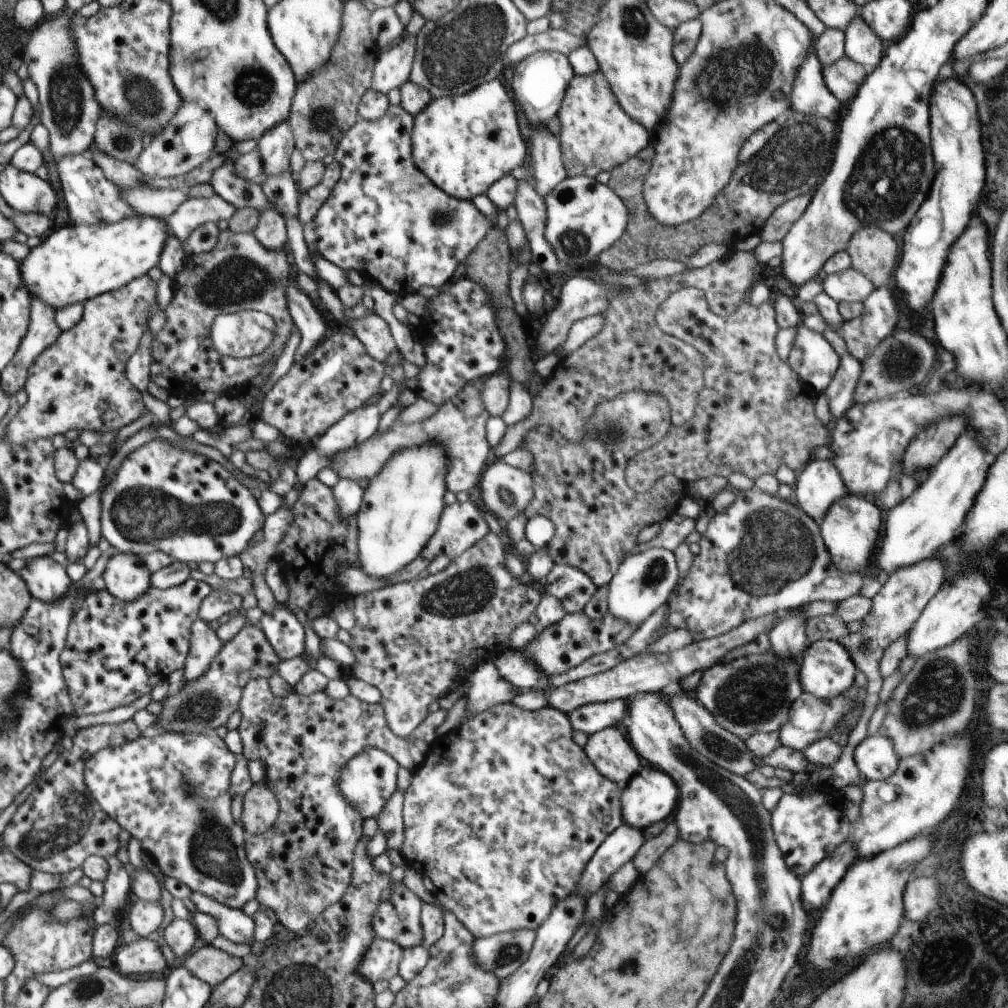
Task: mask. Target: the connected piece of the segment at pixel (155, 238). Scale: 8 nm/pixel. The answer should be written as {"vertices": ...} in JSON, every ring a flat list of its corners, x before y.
{"vertices":[[134,214,120,222,74,223,52,231,20,263,24,287,28,288,31,298,44,300,56,311,72,304,87,303,147,275,159,264,170,231,167,220,144,214]]}

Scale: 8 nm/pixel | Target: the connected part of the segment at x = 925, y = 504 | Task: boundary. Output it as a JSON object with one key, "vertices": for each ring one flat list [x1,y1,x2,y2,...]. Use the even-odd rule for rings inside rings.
{"vertices":[[974,431,962,433,950,450,927,472,910,498,893,507,886,515,886,534,878,554,878,566,887,574,935,556,958,537,966,515,986,482,991,459,986,462,984,447]]}

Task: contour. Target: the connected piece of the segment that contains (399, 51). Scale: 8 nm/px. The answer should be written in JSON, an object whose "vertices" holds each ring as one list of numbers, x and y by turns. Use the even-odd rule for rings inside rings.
{"vertices":[[404,36,400,44,383,52,374,66,370,90,388,96,390,90,401,88,410,78,416,43]]}

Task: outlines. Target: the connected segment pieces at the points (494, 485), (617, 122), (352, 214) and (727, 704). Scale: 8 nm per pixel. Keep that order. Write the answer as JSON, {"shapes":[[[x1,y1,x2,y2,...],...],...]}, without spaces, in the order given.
{"shapes":[[[501,458,481,475,478,486,482,489,483,506,488,508,488,512,497,519,501,518,507,524,514,519,522,520,524,510,528,508,528,504,534,497,534,482,531,474,520,468,509,466]],[[601,71,572,78,557,119,560,122,558,136,567,177,585,175,596,178,603,171,613,171,652,142,653,133,624,112]],[[391,105,386,110,386,113,380,116,378,120,374,120,374,122,368,122,368,120,359,118,356,124,346,132,344,138,340,140,334,152,334,160,340,164,340,180,336,182,336,185,332,188,331,196,322,204,312,222,303,226,304,242,306,242,311,256,314,256,314,253,316,253,318,256,322,256,324,260,328,260,328,262,344,271,354,269,363,278,369,278,376,285,382,286,384,290,392,292,398,298,417,293,421,288,426,286,440,289,445,283,448,283,450,277,454,274,456,268,458,268,458,264,468,259,474,248,486,237,488,230,496,224,496,220,494,222,488,220,486,216,483,216,475,208,471,201,448,196,446,192,435,186,428,179,428,176,425,176,424,172,421,172,415,166,412,160,411,142,413,125,414,117,406,112,406,110,403,110,400,105]],[[772,648,762,654,739,656,736,659,712,666,702,673,695,689,697,700,714,716,714,720,728,732,745,741,756,733,779,731,788,718,788,711,804,692,799,681,799,663,790,657,776,654]]]}

